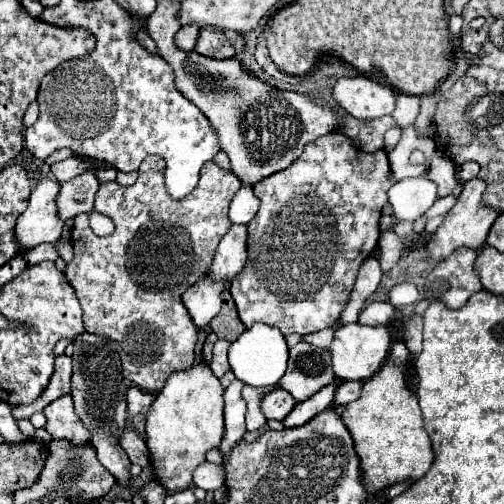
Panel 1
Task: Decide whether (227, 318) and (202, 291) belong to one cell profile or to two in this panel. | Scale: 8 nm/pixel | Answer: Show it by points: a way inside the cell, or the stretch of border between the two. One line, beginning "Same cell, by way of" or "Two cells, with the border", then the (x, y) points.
Two cells, with the border (210, 327), (211, 320), (220, 312), (222, 293), (228, 291)

